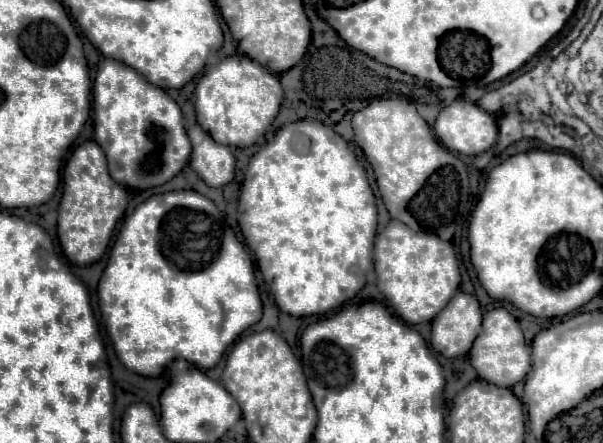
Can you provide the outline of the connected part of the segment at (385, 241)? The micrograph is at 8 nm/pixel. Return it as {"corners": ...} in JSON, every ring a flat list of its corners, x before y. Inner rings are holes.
{"corners":[[391,221,377,235,375,273,379,291,409,325,431,321,449,303,461,283,453,245,449,241,441,241,437,235,419,235,399,221]]}

